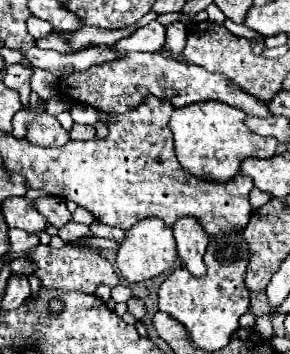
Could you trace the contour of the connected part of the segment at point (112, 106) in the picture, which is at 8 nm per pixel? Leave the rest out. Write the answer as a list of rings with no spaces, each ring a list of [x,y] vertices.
[[[124,53],[116,61],[94,65],[88,71],[72,73],[68,79],[62,81],[62,89],[66,97],[72,97],[74,101],[92,105],[104,113],[126,113],[136,109],[148,95],[154,95],[158,99],[172,101],[174,107],[184,107],[198,101],[222,101],[232,107],[240,107],[244,113],[252,117],[272,117],[268,105],[264,101],[258,101],[256,97],[244,93],[236,83],[232,83],[228,77],[220,73],[210,73],[206,69],[200,69],[200,65],[186,65],[178,63],[174,59],[168,59],[160,53]]]

